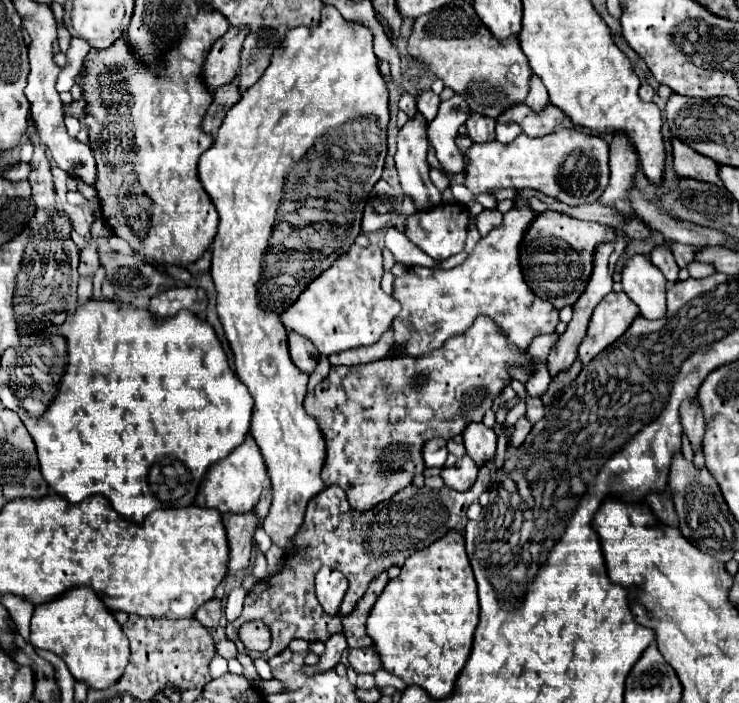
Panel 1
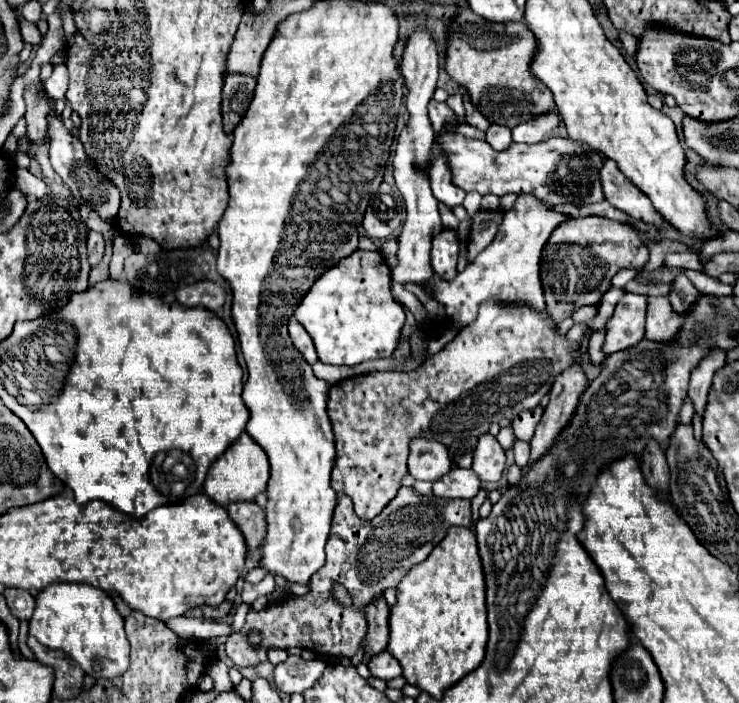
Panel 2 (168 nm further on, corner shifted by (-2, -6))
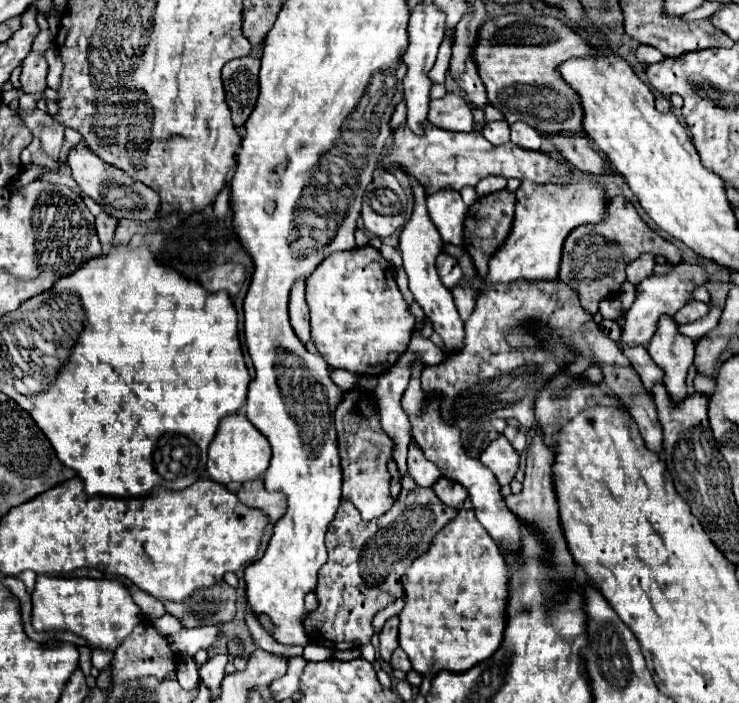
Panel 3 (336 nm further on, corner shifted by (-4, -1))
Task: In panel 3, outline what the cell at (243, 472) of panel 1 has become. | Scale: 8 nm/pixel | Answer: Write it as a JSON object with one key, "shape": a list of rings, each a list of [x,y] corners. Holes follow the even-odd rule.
{"shape":[[[238,410],[236,414],[220,422],[220,430],[208,450],[208,476],[218,484],[242,484],[250,480],[260,480],[264,478],[271,456],[272,450],[271,446],[268,446],[268,440],[248,422],[248,418],[244,418],[244,412]]]}

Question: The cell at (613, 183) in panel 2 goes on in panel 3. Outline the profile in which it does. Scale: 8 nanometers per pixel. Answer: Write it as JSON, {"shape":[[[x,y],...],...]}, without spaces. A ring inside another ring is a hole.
{"shape":[[[550,134],[556,150],[578,170],[592,176],[606,176],[610,174],[610,168],[602,162],[602,156],[592,150],[592,144],[588,138],[568,138],[568,136],[556,136]]]}

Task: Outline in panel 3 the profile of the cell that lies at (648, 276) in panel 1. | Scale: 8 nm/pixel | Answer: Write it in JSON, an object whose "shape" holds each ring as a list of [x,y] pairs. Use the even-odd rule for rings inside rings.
{"shape":[[[662,316],[658,330],[650,340],[648,352],[652,360],[664,368],[664,386],[676,400],[686,398],[686,374],[694,358],[694,340],[678,332],[678,324],[670,316]]]}

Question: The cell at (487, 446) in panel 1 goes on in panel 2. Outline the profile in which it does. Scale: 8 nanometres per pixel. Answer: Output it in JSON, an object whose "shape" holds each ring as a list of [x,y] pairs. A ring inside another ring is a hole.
{"shape":[[[486,433],[480,437],[478,447],[474,451],[472,469],[482,483],[494,483],[502,477],[502,471],[506,469],[506,453],[494,435]]]}

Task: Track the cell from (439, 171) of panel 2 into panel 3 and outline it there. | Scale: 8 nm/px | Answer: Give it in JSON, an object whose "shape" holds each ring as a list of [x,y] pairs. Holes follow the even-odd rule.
{"shape":[[[442,188],[428,196],[428,214],[436,228],[440,230],[440,236],[444,244],[462,244],[464,234],[464,216],[466,216],[466,204],[460,198],[458,190]]]}

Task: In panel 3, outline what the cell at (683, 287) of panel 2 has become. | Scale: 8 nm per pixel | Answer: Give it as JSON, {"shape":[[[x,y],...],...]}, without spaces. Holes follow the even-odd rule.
{"shape":[[[688,300],[686,306],[682,306],[682,308],[676,312],[674,320],[676,320],[678,324],[690,324],[690,322],[694,322],[694,320],[706,316],[706,314],[708,314],[708,304],[698,302],[698,300]]]}

